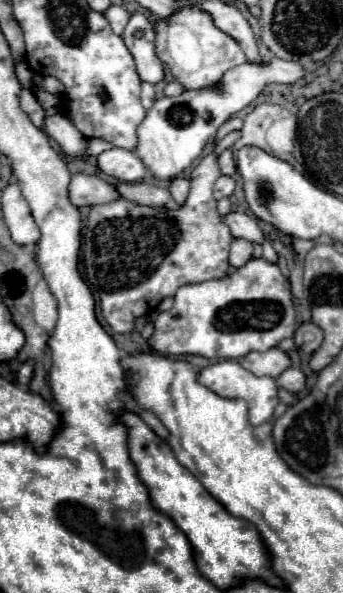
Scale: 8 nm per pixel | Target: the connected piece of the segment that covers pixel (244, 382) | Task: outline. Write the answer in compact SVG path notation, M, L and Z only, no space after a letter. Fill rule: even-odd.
M221 360L221 362L215 362L207 368L203 368L199 372L199 382L205 384L207 388L211 388L215 394L219 394L223 398L243 398L243 400L247 400L249 402L249 422L253 426L271 420L273 412L279 404L279 390L277 390L275 380L269 378L269 376L251 374L237 360Z

